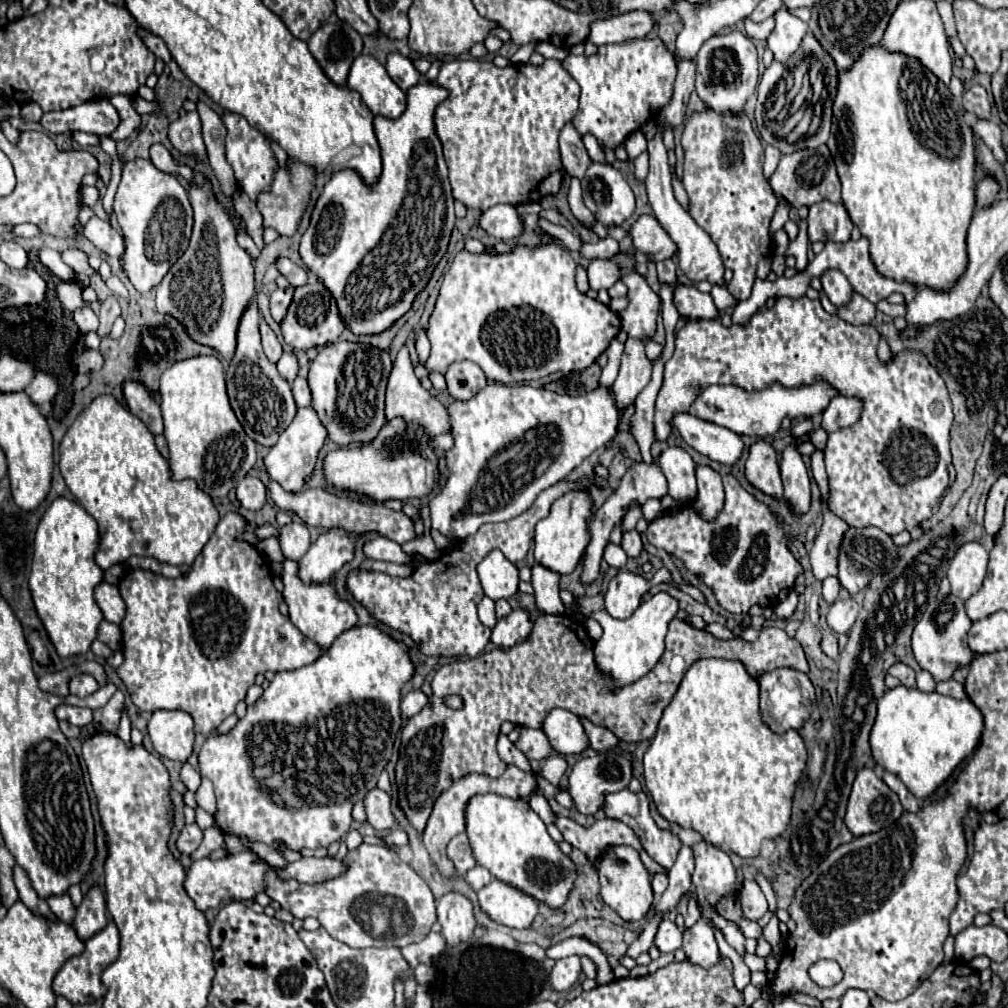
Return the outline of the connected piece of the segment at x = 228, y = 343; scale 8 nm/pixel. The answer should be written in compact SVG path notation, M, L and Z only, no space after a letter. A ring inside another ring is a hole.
M197 171L195 181L199 187L191 187L189 191L189 201L195 213L189 247L159 283L157 309L159 313L175 317L187 333L191 333L195 343L213 347L225 361L231 361L235 355L239 317L243 317L243 309L247 309L247 305L255 299L255 271L249 255L235 241L237 231L229 215ZM195 331L199 331L201 337L195 337Z

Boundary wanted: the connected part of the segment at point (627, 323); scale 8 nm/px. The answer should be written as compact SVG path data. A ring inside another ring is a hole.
M627 271L621 275L627 285L629 305L619 311L621 327L635 339L651 339L655 335L655 321L659 313L659 295L647 285L647 281L637 271Z

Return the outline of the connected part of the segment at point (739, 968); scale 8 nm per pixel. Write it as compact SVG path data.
M717 933L717 941L719 941L719 949L723 951L723 955L725 957L729 957L731 959L731 963L733 963L733 981L735 981L735 987L739 989L739 991L743 991L747 985L749 985L749 977L751 977L751 971L747 969L747 965L743 963L743 959L723 941L723 937L721 937L721 933Z

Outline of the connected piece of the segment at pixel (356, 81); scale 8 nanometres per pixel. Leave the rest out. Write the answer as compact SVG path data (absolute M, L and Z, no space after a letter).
M359 55L349 71L347 87L363 97L373 115L397 119L407 107L407 95L371 55Z

